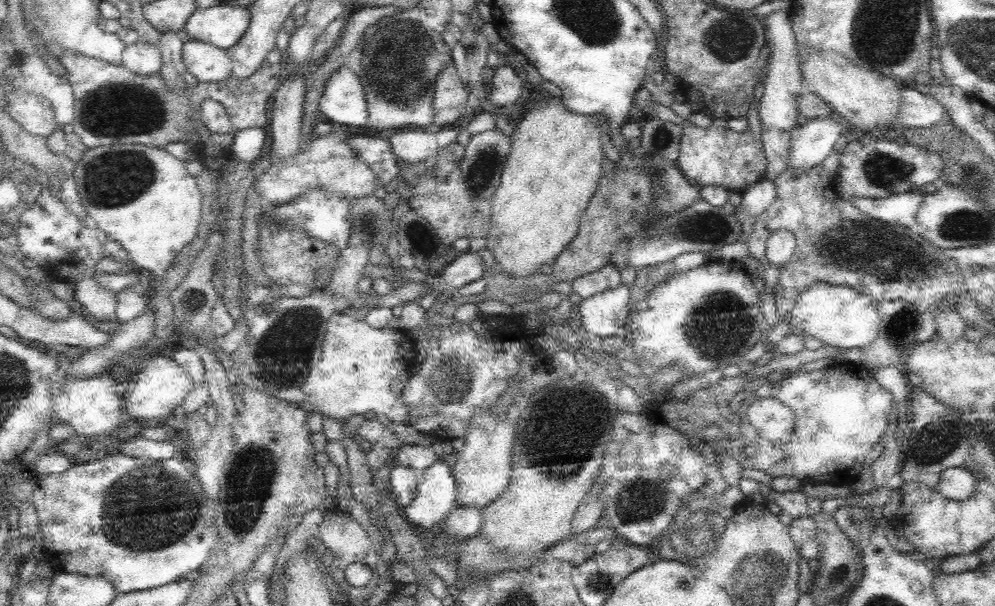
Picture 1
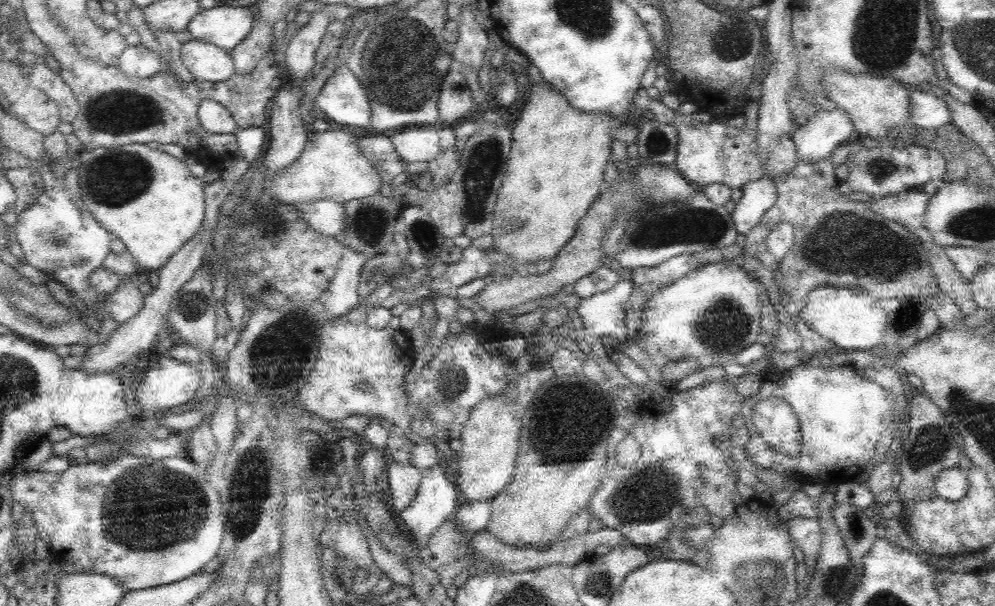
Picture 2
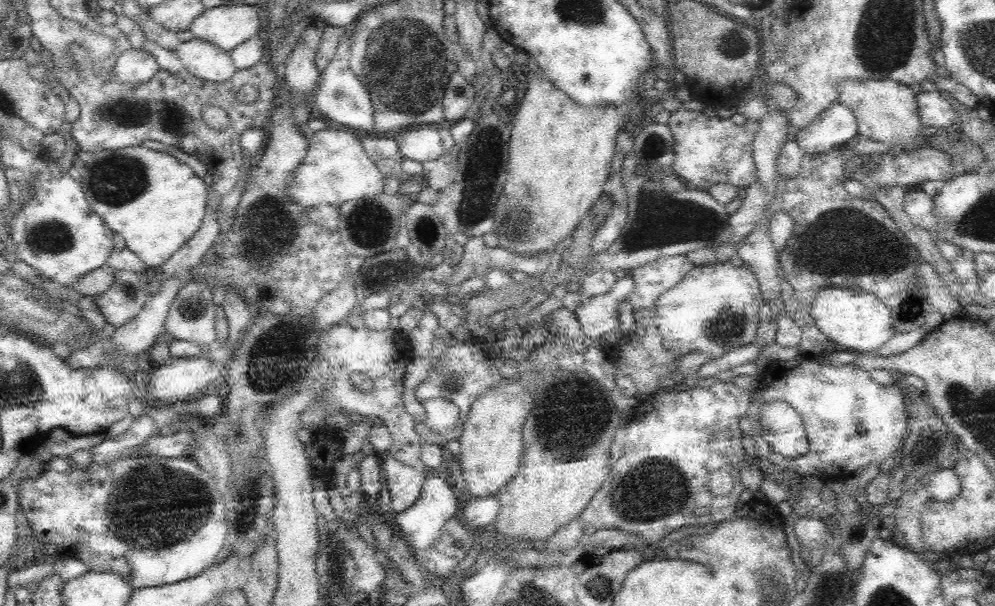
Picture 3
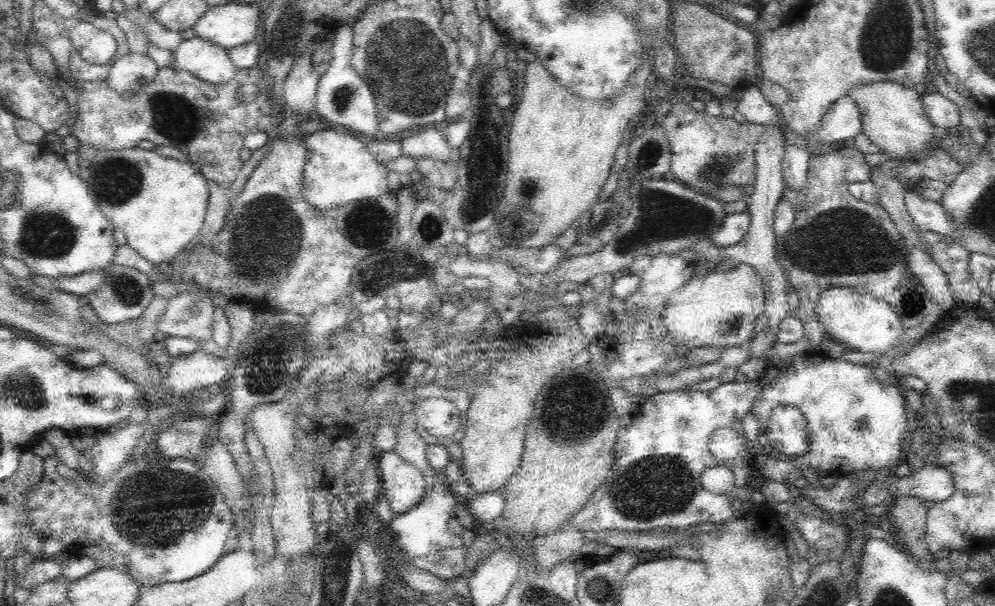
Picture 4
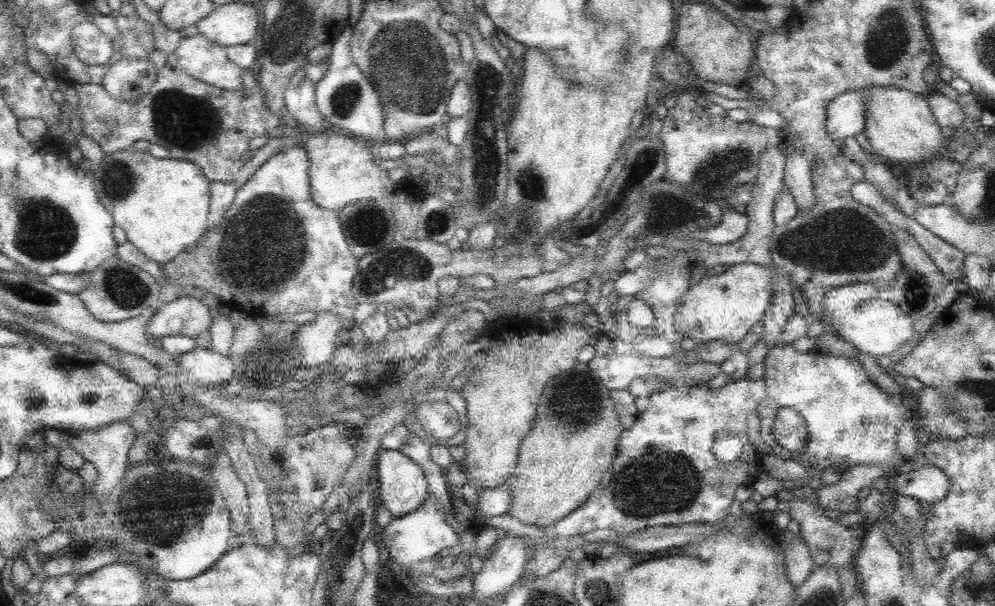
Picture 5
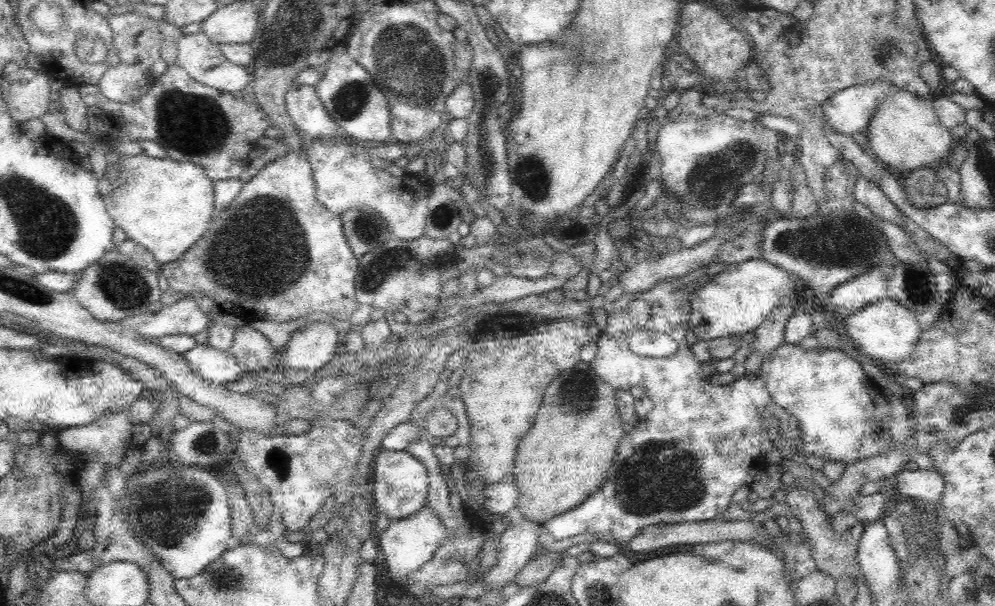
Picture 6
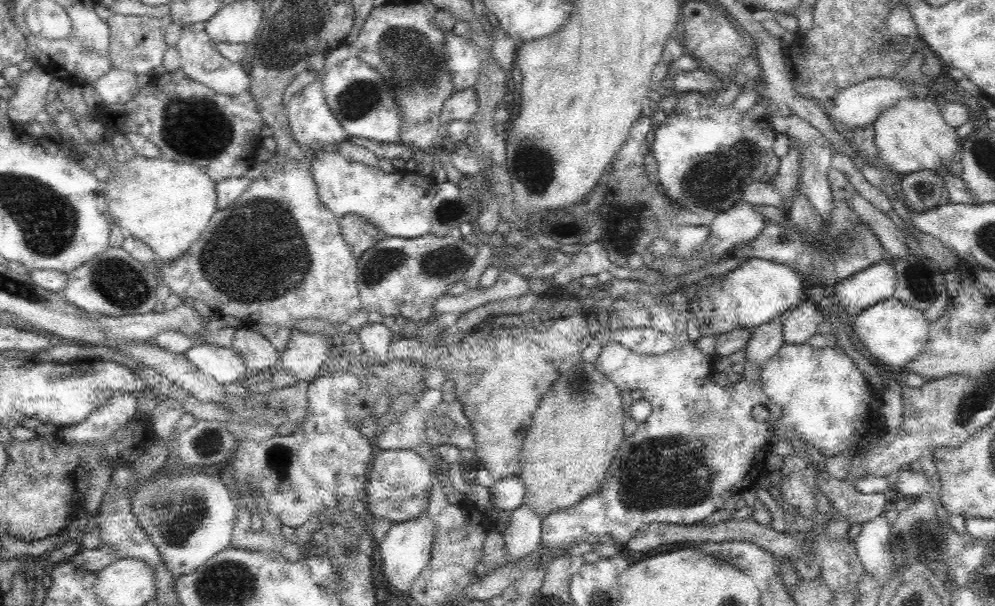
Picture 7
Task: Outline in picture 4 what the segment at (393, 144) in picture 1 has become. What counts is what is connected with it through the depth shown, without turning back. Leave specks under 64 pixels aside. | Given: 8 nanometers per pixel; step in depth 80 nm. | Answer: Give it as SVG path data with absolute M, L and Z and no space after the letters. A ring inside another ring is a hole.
M422 128L417 134L408 138L400 138L402 154L415 158L434 158L442 162L451 164L451 146L436 128Z

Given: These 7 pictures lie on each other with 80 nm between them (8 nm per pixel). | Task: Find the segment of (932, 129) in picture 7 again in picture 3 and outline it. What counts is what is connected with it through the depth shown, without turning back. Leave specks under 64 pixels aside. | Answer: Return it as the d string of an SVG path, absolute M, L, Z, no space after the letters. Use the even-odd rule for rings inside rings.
M849 79L838 83L838 103L848 106L856 119L859 134L871 138L876 142L894 146L906 146L906 150L916 148L918 138L922 135L922 121L920 121L917 104L917 89L910 88L903 83L890 80Z

